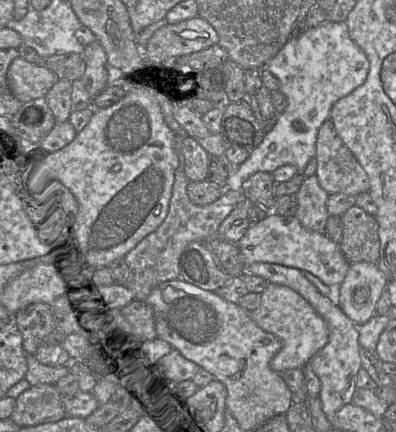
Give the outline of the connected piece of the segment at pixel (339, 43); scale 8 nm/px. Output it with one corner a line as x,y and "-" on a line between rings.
326,20
317,27
306,29
300,35
291,37
262,69
269,70
279,80
279,91
286,97
287,105
261,143
250,151
248,158
236,167
229,166
226,184
228,189
241,189
243,182
251,175
257,172
272,173
283,165
292,165
296,168
297,174
303,173
308,162
316,155
316,140
320,127
329,119
333,105
365,82
369,60
350,37
346,21

